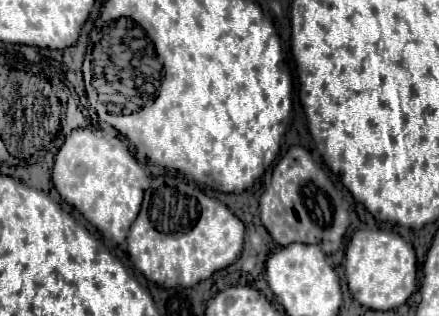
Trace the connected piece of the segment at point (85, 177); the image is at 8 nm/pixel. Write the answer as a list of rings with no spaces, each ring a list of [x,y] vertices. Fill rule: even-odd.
[[[77,129],[65,137],[55,157],[51,179],[63,201],[73,205],[105,239],[121,245],[139,213],[143,193],[151,183],[151,175],[145,173],[149,171],[133,159],[121,139],[99,135],[91,129]]]

